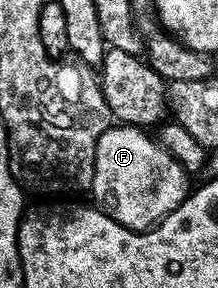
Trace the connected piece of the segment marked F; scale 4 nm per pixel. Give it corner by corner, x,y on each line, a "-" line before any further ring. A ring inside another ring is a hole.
111,125
105,132
99,137
97,142
97,148
95,149
95,173
93,174
93,185
91,188
91,195
94,195
96,206
100,207
105,214
110,215
113,220
115,220
119,225
124,227
130,227
132,231
148,231
149,228
158,226
161,220
169,216
175,208
178,207
183,200
185,200
186,195
190,194
191,186
191,176
185,172
183,165
178,161
177,158
165,147
162,147
160,142
156,138
153,139
149,136
150,132
148,130
142,129
140,127
130,127
128,125

